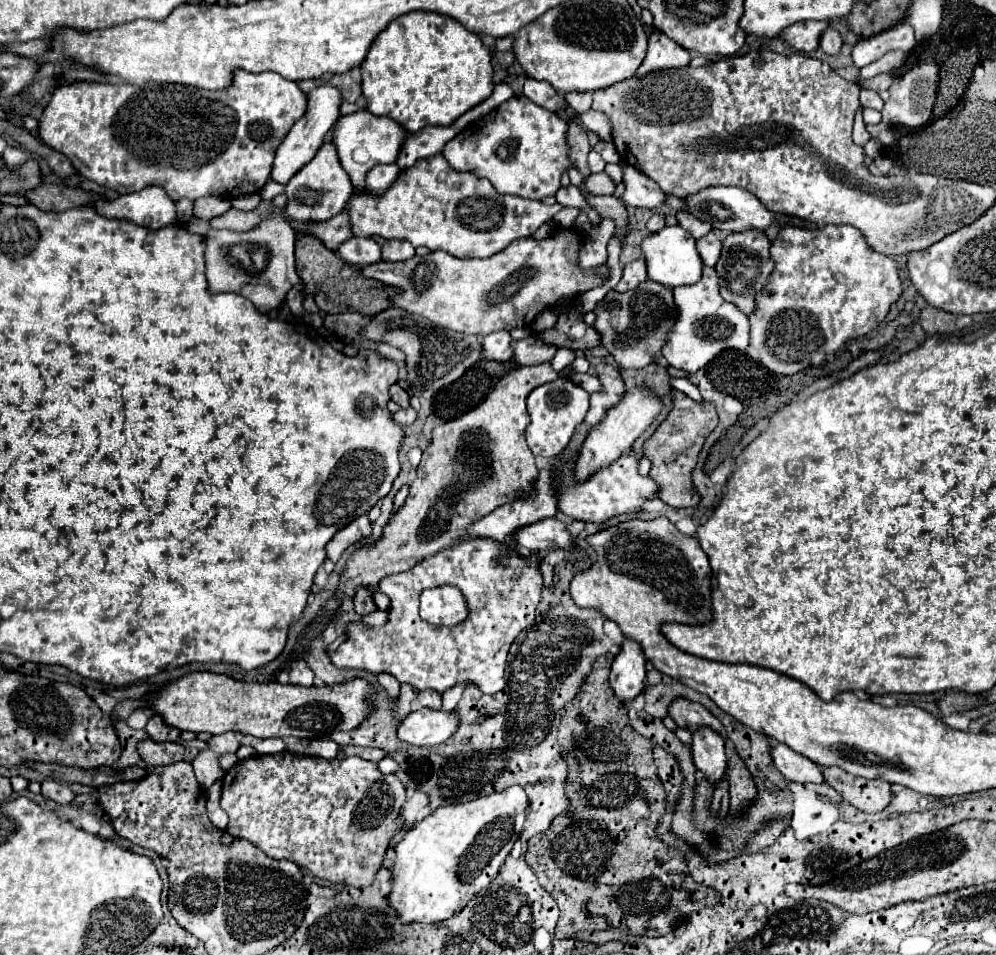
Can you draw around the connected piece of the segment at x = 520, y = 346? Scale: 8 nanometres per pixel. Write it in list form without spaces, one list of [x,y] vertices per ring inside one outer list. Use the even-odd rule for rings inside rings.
[[[537,336],[517,340],[511,346],[515,350],[517,364],[523,364],[523,366],[535,366],[535,364],[551,362],[555,352],[557,352],[557,346],[545,346],[545,342],[541,342],[541,338],[537,338]]]

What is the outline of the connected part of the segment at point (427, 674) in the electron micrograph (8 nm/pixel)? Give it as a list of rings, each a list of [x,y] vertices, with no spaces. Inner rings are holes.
[[[475,538],[475,540],[463,540],[451,550],[441,550],[439,554],[425,558],[421,564],[413,566],[407,572],[385,576],[379,582],[381,590],[391,598],[389,608],[389,620],[381,628],[371,628],[365,624],[349,624],[349,638],[345,644],[337,648],[337,652],[331,656],[331,662],[337,668],[365,668],[375,674],[389,672],[399,682],[409,682],[415,690],[433,688],[437,692],[443,692],[457,682],[473,682],[477,684],[485,694],[497,694],[505,688],[505,662],[509,648],[513,640],[527,628],[535,624],[535,608],[541,600],[541,572],[535,564],[529,564],[527,556],[519,556],[517,552],[499,546],[497,542],[491,542],[487,538]],[[451,584],[463,590],[467,604],[469,604],[469,618],[463,624],[457,626],[433,626],[419,618],[419,594],[425,588],[435,588]]]

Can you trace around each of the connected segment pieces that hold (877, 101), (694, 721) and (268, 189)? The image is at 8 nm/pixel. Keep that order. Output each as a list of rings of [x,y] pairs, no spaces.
[[[863,90],[863,92],[861,92],[861,106],[863,106],[863,108],[875,108],[875,110],[881,110],[881,108],[883,108],[883,100],[879,98],[877,92]]]
[[[687,698],[673,700],[673,704],[669,706],[669,716],[675,720],[677,726],[683,726],[683,728],[687,728],[691,732],[701,728],[701,726],[709,726],[709,728],[717,730],[721,736],[725,736],[723,724],[713,714],[709,714],[707,708],[703,708],[697,702],[691,702]]]
[[[270,180],[259,191],[259,194],[264,201],[271,201],[278,194],[284,193],[284,188],[284,185],[281,185],[273,180]]]

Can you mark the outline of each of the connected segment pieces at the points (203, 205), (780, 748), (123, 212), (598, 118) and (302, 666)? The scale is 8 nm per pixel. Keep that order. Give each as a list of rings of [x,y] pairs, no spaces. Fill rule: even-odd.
[[[197,198],[195,200],[195,216],[205,218],[205,220],[221,216],[229,208],[231,208],[231,202],[225,198]]]
[[[783,744],[771,746],[771,758],[777,770],[781,770],[781,774],[791,782],[799,782],[799,784],[805,784],[805,782],[821,784],[823,782],[821,766],[789,750],[789,746],[783,746]]]
[[[159,186],[143,188],[141,192],[119,196],[117,200],[97,200],[95,208],[107,218],[125,218],[139,226],[157,230],[175,222],[175,202]]]
[[[569,108],[569,114],[571,114],[573,118],[579,116],[579,122],[581,122],[587,130],[595,132],[601,140],[605,140],[605,142],[611,142],[611,140],[613,140],[613,126],[611,126],[611,122],[609,122],[609,116],[605,116],[603,112],[589,110],[589,112],[585,112],[585,114],[577,114],[577,112],[573,112],[573,110]]]
[[[299,660],[299,662],[295,662],[293,666],[291,666],[291,670],[289,670],[289,674],[291,674],[291,678],[289,678],[289,682],[291,684],[301,684],[301,686],[313,686],[313,680],[315,680],[315,674],[313,674],[313,670],[303,662],[303,660]]]

